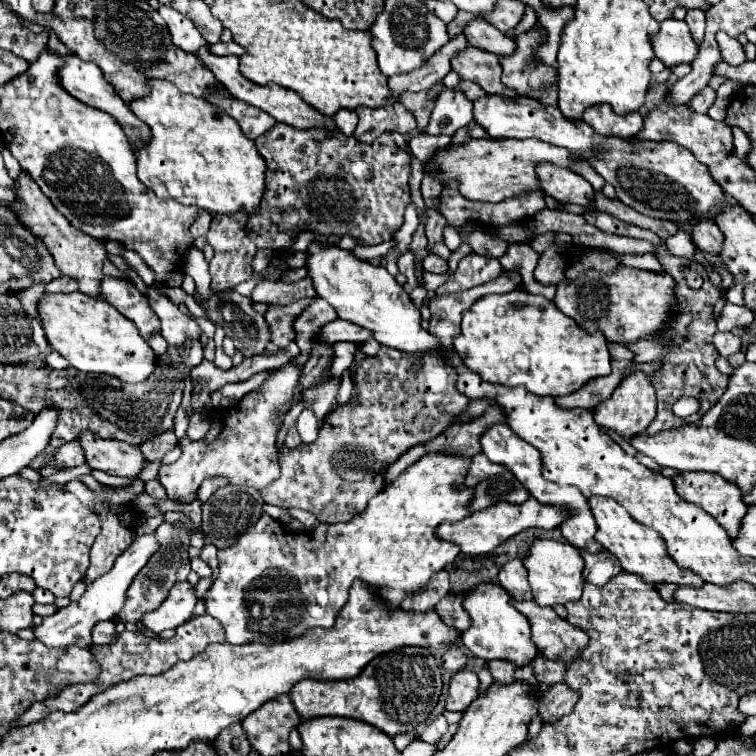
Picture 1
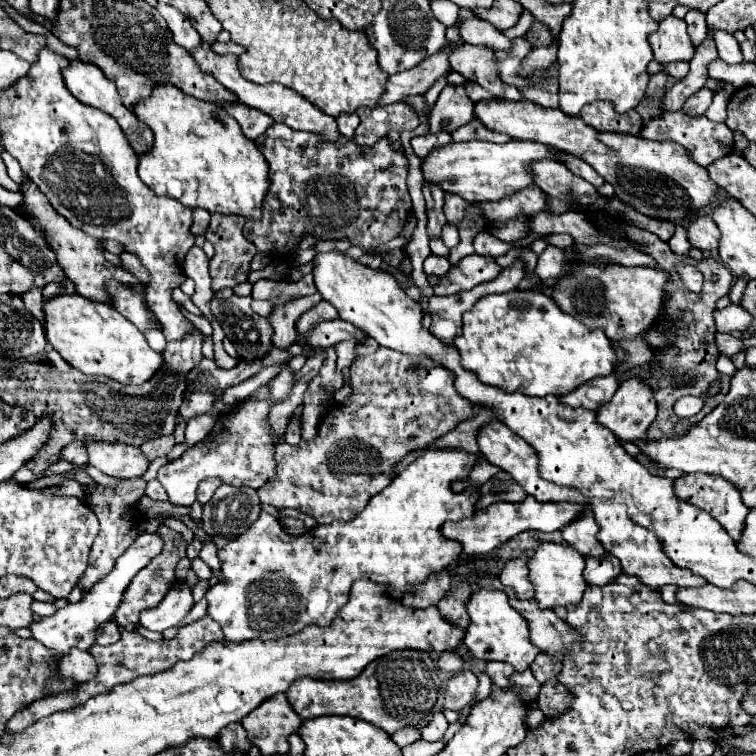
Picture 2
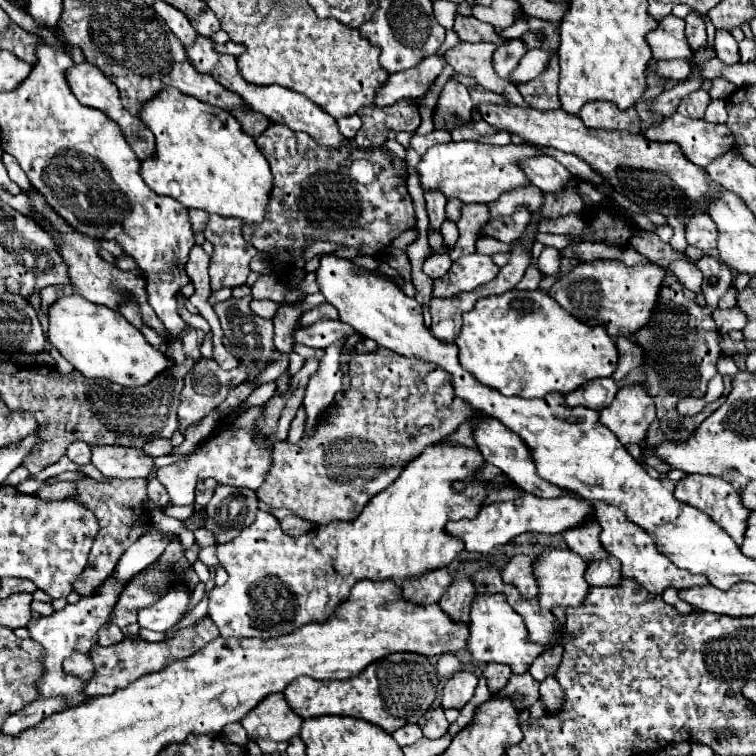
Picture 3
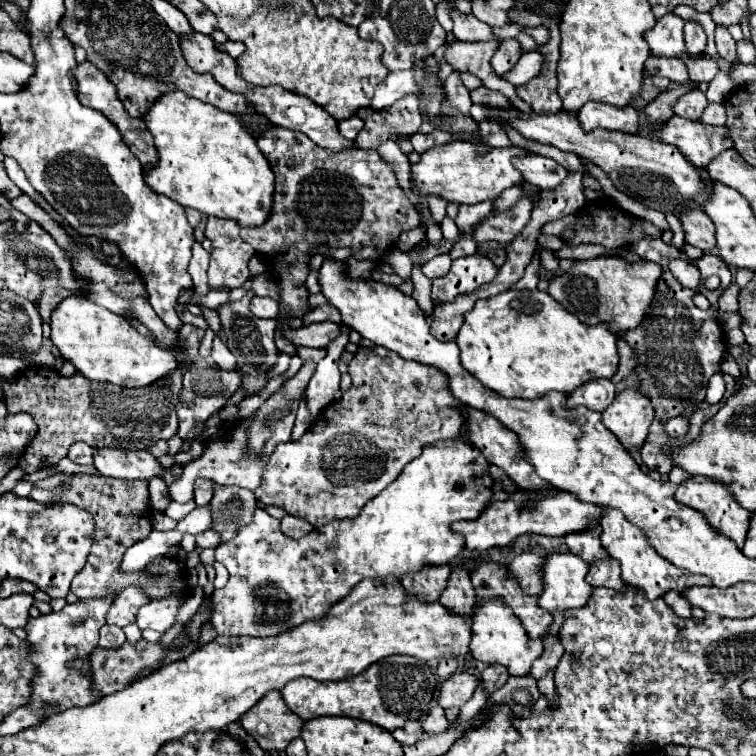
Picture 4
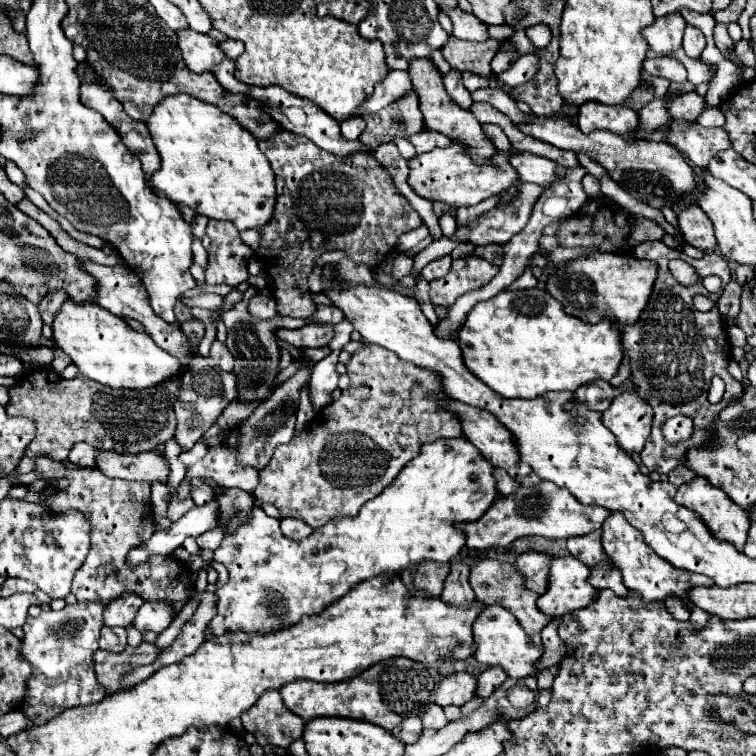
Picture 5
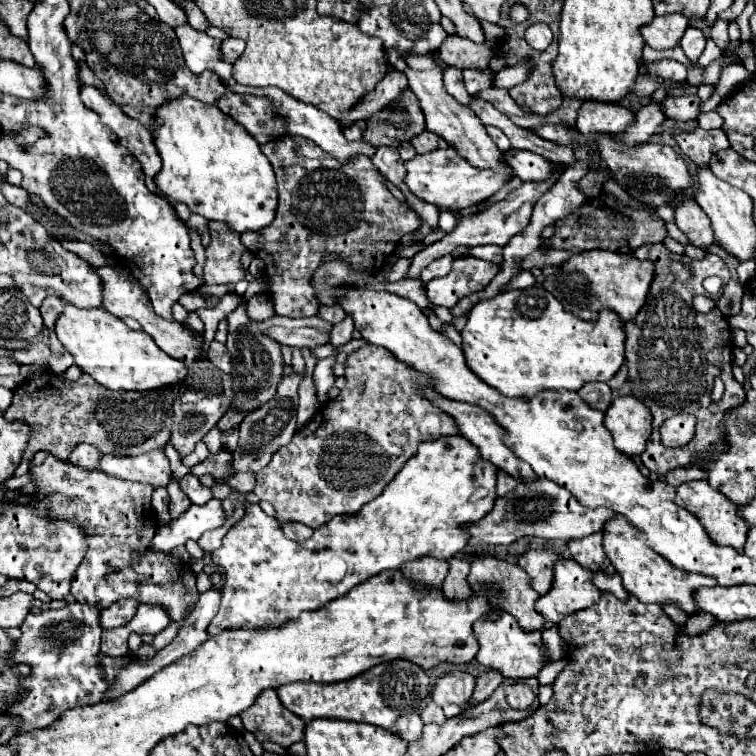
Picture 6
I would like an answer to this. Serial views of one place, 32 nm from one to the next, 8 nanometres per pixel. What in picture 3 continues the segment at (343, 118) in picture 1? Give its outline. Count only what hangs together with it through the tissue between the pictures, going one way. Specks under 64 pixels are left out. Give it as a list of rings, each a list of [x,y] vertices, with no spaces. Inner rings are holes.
[[[356,114],[338,120],[338,128],[340,128],[340,132],[342,132],[348,140],[354,140],[356,132],[360,130],[360,126],[362,126],[362,120],[360,120],[360,116],[356,116]]]

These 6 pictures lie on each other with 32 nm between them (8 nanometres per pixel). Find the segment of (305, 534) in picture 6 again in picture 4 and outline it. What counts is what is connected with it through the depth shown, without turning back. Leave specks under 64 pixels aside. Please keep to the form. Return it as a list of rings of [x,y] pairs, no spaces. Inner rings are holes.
[[[286,515],[280,521],[280,529],[286,536],[298,540],[310,533],[314,528],[306,520]]]

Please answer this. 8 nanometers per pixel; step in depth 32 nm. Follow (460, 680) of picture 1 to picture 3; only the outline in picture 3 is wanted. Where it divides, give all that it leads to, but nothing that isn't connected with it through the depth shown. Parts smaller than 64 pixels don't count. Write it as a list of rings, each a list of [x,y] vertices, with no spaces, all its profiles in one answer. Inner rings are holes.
[[[456,672],[444,684],[442,708],[456,708],[456,710],[460,710],[474,696],[476,686],[478,686],[478,678],[472,672]]]

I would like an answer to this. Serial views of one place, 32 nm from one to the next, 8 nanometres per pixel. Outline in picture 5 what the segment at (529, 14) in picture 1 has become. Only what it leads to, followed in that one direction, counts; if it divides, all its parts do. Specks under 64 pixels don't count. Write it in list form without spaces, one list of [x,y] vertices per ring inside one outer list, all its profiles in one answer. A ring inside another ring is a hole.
[[[489,25],[488,32],[489,32],[489,38],[495,39],[499,42],[503,42],[506,39],[511,38],[515,30],[511,26],[506,25],[499,25],[499,26]]]

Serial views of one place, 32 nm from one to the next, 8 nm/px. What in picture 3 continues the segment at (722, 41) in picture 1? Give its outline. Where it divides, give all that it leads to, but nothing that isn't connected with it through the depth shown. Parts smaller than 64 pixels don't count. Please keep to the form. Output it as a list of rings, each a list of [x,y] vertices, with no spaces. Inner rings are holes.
[[[716,30],[716,54],[726,64],[740,62],[738,44],[728,30]]]

